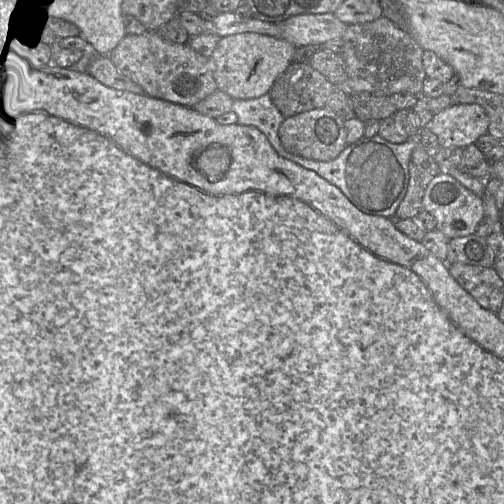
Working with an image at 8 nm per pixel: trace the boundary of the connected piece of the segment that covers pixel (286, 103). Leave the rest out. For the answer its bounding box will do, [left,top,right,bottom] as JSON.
[268,62,336,118]

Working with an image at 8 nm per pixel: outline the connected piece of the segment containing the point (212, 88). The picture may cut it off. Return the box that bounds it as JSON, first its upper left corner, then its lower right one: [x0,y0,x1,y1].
[107,30,218,107]

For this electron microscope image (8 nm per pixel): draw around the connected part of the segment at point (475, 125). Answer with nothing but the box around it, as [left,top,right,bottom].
[426,104,489,148]

